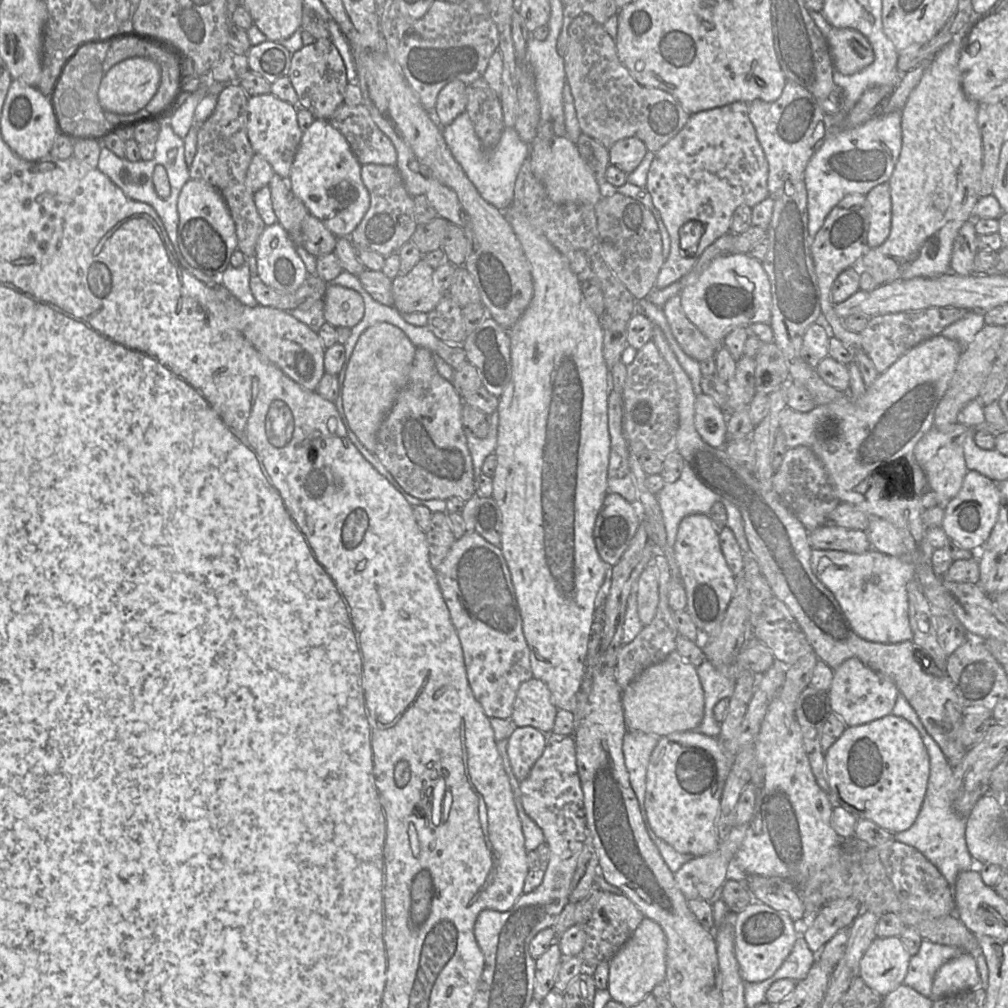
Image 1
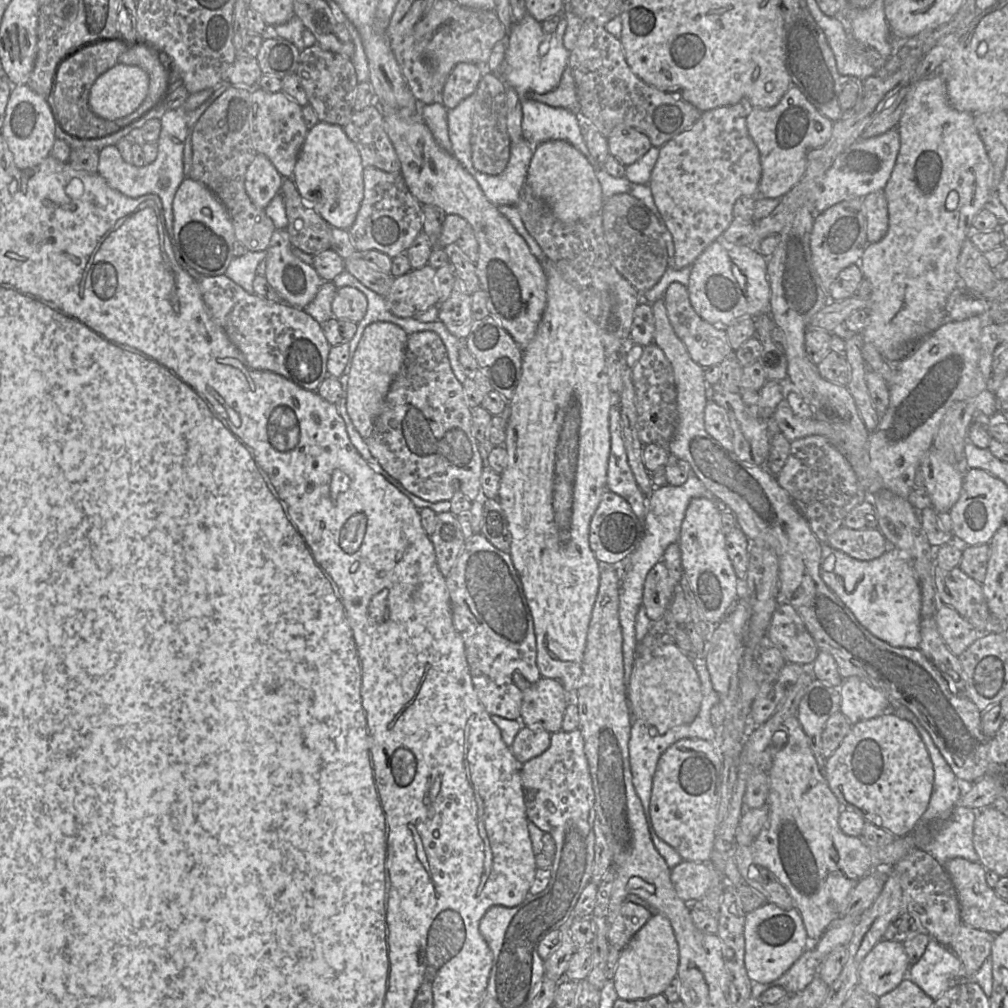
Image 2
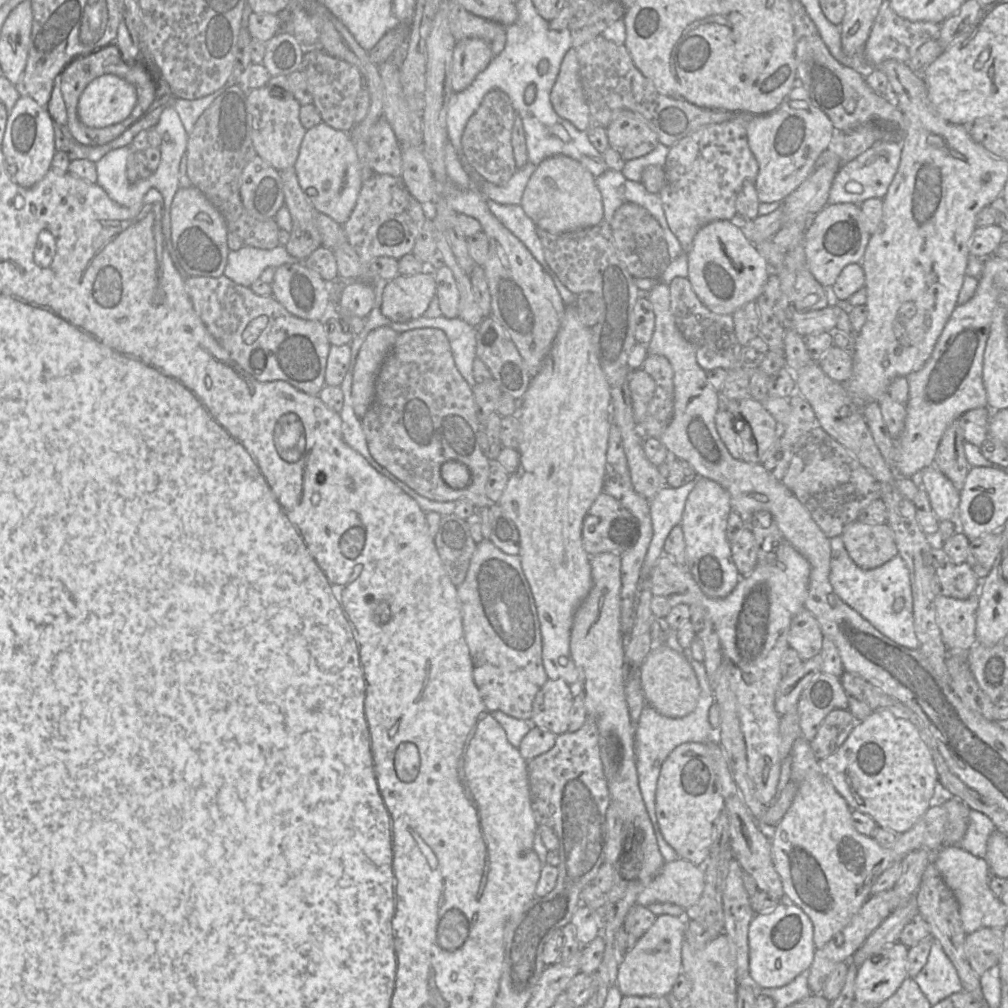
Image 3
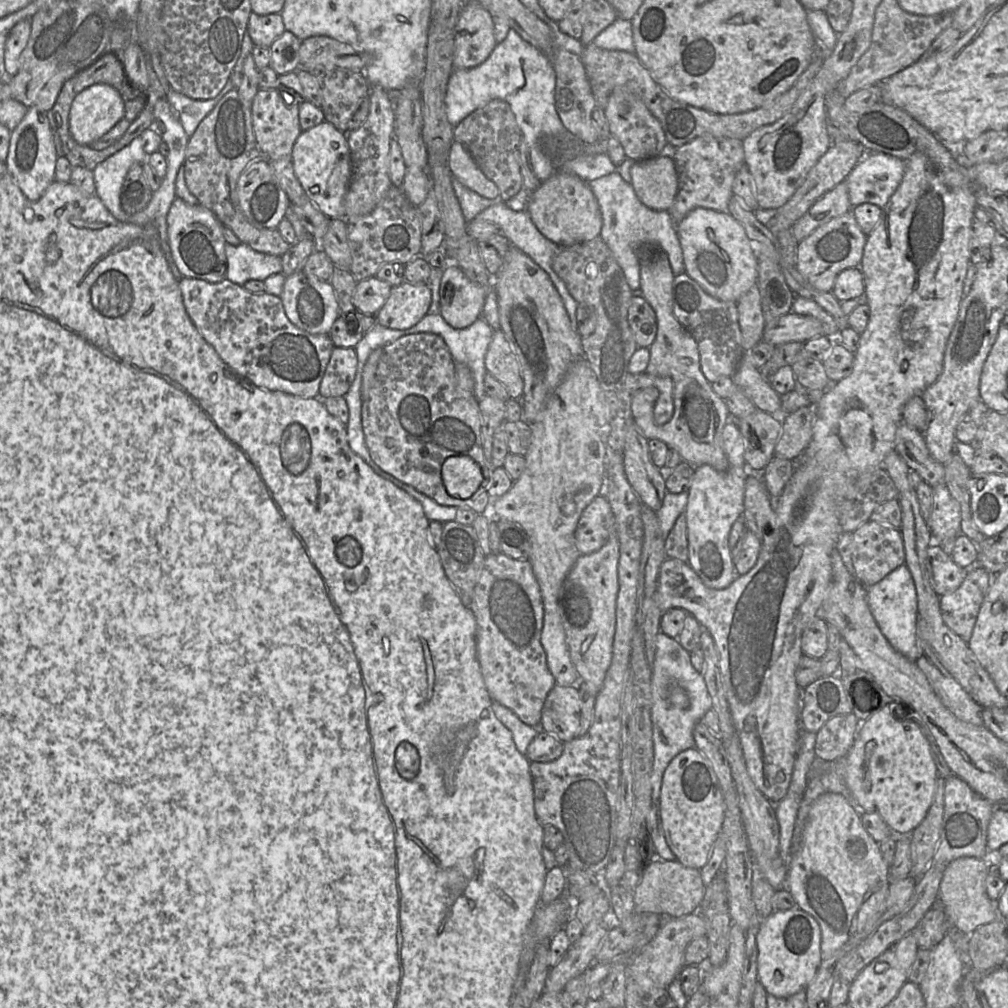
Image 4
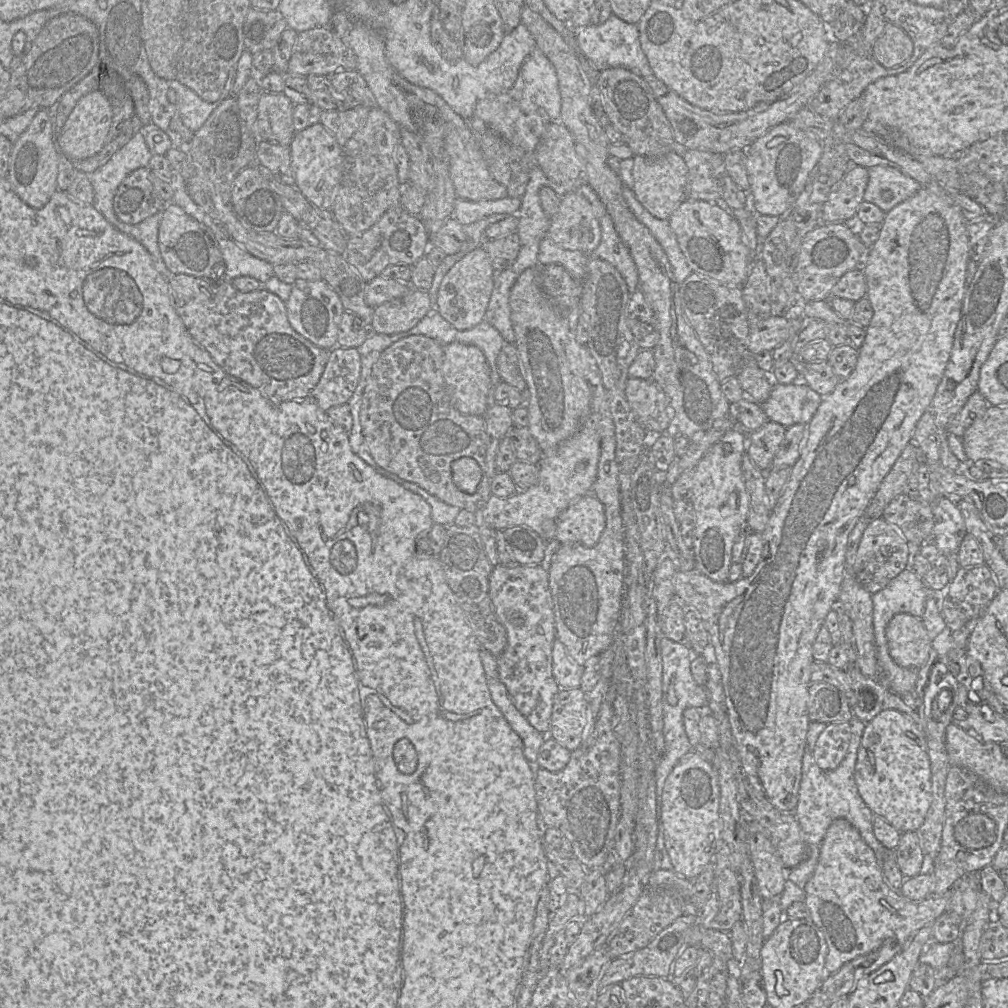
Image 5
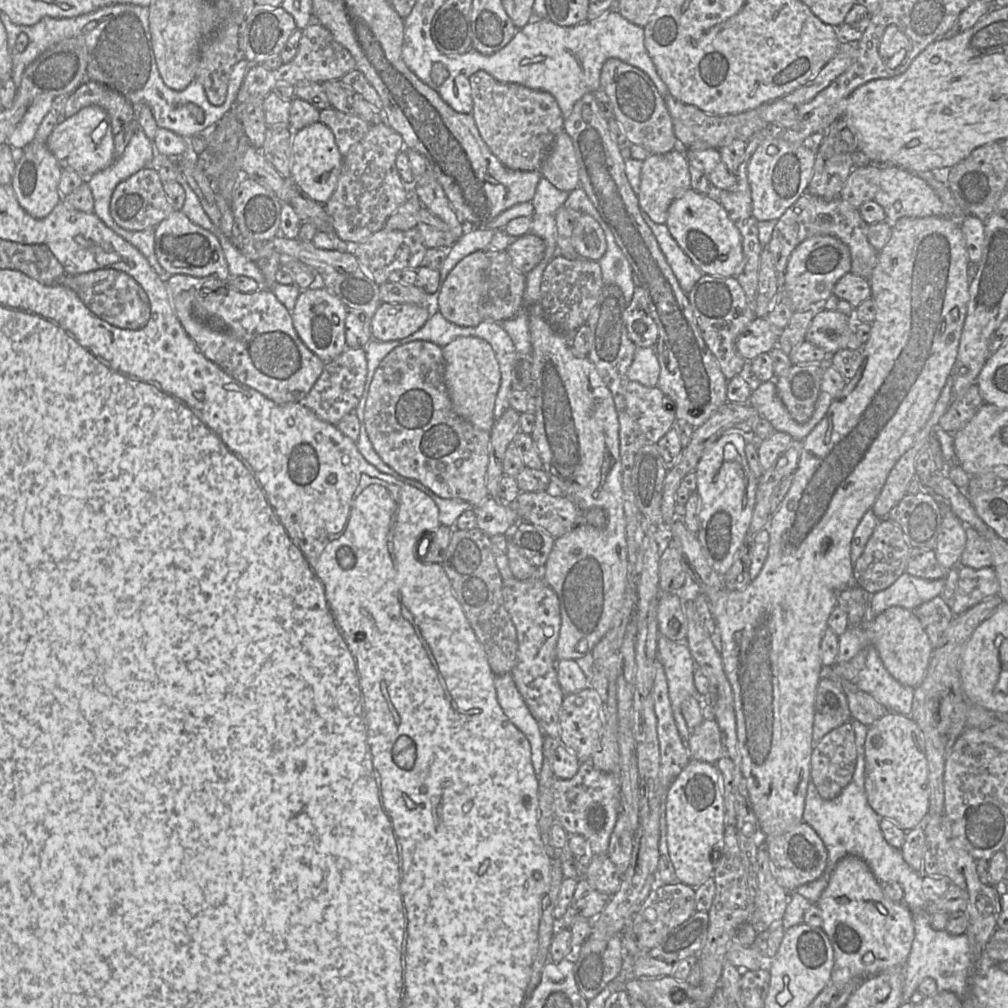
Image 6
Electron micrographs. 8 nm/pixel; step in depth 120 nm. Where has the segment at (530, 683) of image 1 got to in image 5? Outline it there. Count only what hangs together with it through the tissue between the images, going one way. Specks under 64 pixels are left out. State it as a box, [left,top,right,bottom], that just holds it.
[548,689,594,752]

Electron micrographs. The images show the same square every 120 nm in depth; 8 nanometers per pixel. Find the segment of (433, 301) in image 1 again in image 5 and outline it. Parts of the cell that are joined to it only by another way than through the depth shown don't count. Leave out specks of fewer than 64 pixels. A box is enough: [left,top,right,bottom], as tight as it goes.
[372,289,431,335]

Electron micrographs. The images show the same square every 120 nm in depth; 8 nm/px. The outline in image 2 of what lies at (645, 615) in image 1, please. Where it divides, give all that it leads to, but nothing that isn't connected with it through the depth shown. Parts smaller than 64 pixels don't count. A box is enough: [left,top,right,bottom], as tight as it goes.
[642,560,675,621]

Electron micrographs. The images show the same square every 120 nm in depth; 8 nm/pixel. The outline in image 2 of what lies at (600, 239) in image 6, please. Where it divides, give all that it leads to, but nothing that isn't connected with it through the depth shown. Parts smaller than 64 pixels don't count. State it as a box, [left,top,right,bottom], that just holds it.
[525,140,604,223]

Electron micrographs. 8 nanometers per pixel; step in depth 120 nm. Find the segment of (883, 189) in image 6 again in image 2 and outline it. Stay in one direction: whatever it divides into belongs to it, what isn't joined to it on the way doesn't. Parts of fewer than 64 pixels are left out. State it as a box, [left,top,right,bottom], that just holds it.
[814,128,900,214]

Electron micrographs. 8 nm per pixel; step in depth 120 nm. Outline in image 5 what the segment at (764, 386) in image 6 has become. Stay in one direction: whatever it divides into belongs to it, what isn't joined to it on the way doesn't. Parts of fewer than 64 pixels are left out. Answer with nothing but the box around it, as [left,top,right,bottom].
[760,381,822,428]

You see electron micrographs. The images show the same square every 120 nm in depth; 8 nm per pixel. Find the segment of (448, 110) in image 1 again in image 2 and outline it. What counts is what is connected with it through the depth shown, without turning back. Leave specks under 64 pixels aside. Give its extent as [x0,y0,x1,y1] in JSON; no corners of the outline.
[441,63,485,110]

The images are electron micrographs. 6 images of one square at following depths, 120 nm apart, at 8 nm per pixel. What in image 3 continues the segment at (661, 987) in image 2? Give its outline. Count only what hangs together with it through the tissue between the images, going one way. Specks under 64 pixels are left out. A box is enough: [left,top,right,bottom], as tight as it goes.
[616,915,687,996]

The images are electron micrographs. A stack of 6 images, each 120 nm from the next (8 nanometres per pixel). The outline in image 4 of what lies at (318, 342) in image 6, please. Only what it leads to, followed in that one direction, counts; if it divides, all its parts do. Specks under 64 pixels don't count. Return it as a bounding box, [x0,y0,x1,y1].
[279,270,340,334]

